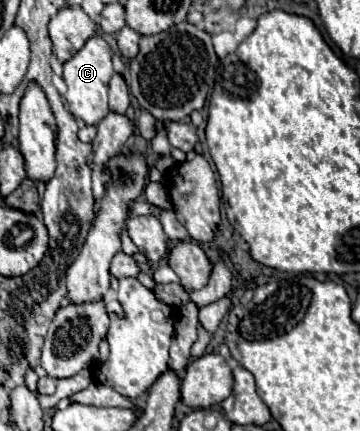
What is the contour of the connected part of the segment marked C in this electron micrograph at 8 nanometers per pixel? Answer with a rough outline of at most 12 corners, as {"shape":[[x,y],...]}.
{"shape":[[92,36],[64,62],[70,112],[98,124],[108,112],[112,50]]}

